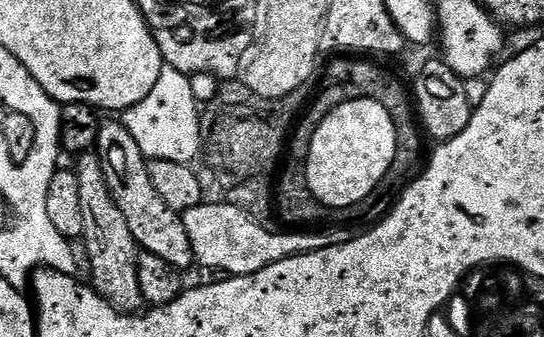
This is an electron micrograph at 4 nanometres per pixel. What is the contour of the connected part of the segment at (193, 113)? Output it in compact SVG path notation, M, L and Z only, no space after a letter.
M164 67L156 87L148 91L140 103L125 110L124 123L140 143L140 151L150 161L168 159L168 163L189 165L199 160L202 153L202 122L200 120L200 103L194 94L194 83L185 73Z

